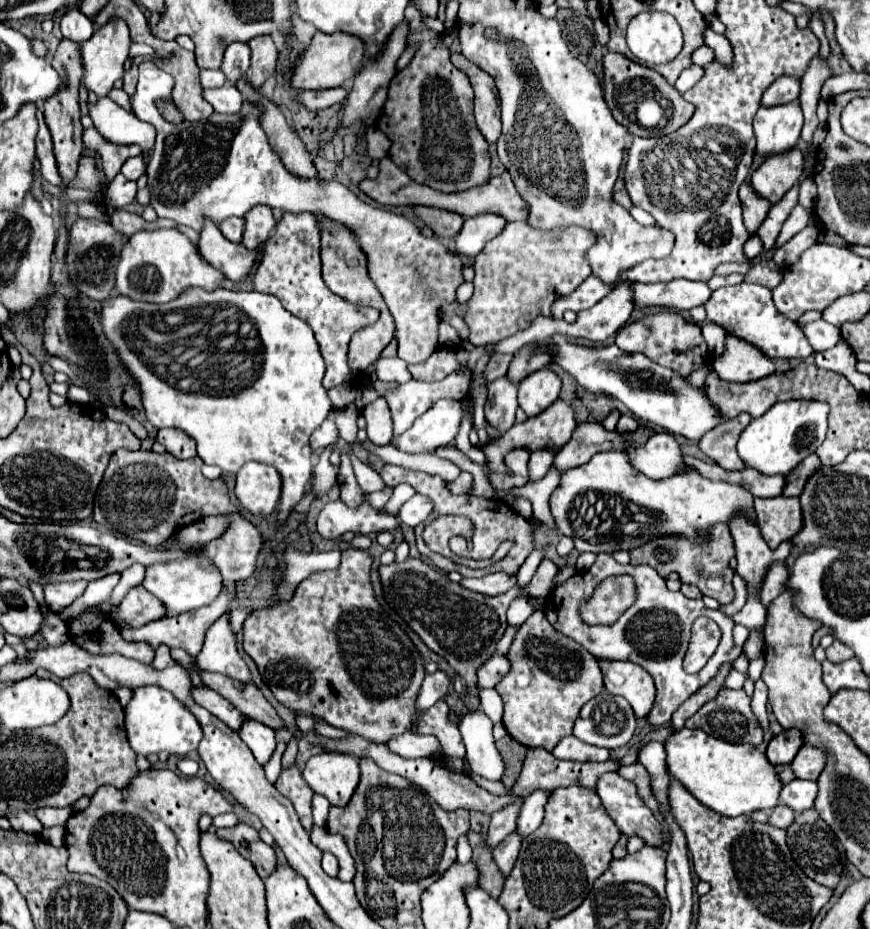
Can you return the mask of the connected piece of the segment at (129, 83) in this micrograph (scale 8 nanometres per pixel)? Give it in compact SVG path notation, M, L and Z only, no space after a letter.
M138 56L136 58L132 58L132 68L124 74L124 92L126 94L132 94L134 90L136 90L136 76L138 76Z

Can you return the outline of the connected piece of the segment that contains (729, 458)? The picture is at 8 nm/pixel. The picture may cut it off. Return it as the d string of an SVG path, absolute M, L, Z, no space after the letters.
M738 414L732 420L724 420L716 430L710 430L702 440L700 448L712 460L716 460L726 470L744 470L744 462L736 452L736 442L742 430L750 424L750 414Z

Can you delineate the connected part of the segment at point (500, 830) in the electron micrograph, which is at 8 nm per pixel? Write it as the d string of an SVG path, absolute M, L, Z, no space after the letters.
M516 796L514 802L506 804L502 810L492 814L490 830L486 834L490 846L498 846L512 830L516 830L516 818L520 814L520 808L524 804L524 796Z

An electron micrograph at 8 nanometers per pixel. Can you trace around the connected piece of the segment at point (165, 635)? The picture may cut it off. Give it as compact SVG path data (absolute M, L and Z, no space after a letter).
M224 590L210 606L202 606L202 608L198 608L198 610L182 612L182 614L172 616L172 618L156 620L156 622L150 622L150 626L122 630L122 636L124 636L124 640L130 640L130 642L148 642L148 644L154 646L154 648L158 648L160 644L168 644L170 648L182 648L182 650L186 650L190 656L196 656L196 654L200 652L200 648L202 648L206 630L208 630L220 616L224 616L224 614L230 610L232 600L234 600L234 596Z

